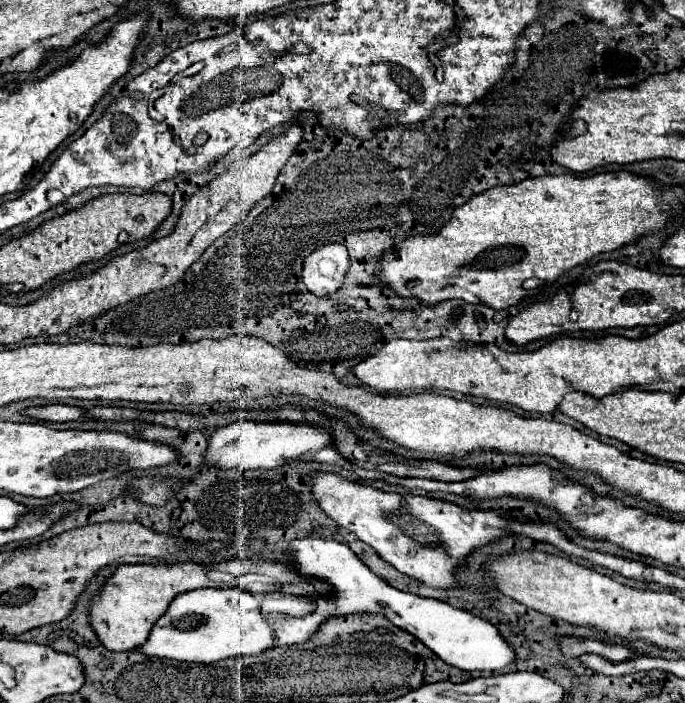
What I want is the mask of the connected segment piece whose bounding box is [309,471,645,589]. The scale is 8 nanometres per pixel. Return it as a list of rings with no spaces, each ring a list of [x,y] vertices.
[[[327,471],[309,473],[309,481],[311,481],[311,493],[327,517],[331,517],[339,527],[355,533],[363,543],[373,547],[379,553],[379,557],[391,563],[395,569],[423,581],[425,585],[433,589],[453,587],[455,571],[463,563],[469,551],[473,551],[479,545],[491,543],[503,535],[509,535],[513,531],[537,541],[551,543],[559,547],[561,551],[565,551],[567,555],[583,557],[601,567],[619,571],[621,575],[629,579],[637,579],[637,581],[643,579],[645,565],[641,561],[579,547],[571,543],[557,525],[547,523],[547,521],[521,523],[521,521],[515,521],[513,517],[509,517],[507,521],[497,511],[481,511],[481,509],[471,511],[465,507],[461,509],[455,503],[431,499],[423,495],[385,493],[375,487],[349,481],[339,473],[327,473]]]

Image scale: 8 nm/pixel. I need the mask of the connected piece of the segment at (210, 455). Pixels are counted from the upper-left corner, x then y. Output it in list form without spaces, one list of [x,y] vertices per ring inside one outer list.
[[[239,419],[227,427],[219,427],[207,447],[207,463],[221,469],[277,469],[287,457],[315,461],[315,455],[323,455],[323,447],[333,443],[333,435],[327,427],[313,427],[289,421],[249,421]]]

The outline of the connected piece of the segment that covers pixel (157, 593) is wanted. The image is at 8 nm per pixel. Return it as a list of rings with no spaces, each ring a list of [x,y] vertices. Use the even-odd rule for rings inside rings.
[[[233,557],[221,563],[157,563],[157,565],[147,565],[147,563],[137,563],[137,565],[119,565],[115,573],[101,585],[99,593],[91,599],[89,605],[89,623],[93,631],[97,633],[99,641],[109,649],[109,651],[133,651],[139,645],[143,645],[149,637],[151,627],[155,621],[167,611],[169,603],[173,597],[177,597],[183,591],[193,591],[201,587],[229,588],[243,587],[251,593],[271,593],[275,591],[275,585],[267,583],[265,579],[277,579],[283,585],[289,583],[301,583],[303,579],[295,575],[285,563],[275,563],[275,561],[265,561],[265,559],[249,559],[249,557]],[[253,575],[259,575],[263,583],[251,581]]]

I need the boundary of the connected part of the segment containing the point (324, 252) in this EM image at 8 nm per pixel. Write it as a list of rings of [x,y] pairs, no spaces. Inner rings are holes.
[[[329,243],[321,245],[311,255],[303,259],[303,283],[305,287],[317,295],[327,297],[335,293],[343,285],[343,277],[349,267],[349,255],[347,247],[341,243]]]

